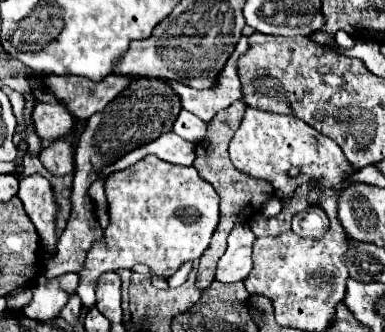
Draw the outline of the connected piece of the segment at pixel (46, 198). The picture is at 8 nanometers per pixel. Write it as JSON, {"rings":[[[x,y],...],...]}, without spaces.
{"rings":[[[39,175],[21,179],[19,197],[25,205],[25,213],[29,213],[29,219],[37,227],[41,241],[47,247],[47,253],[55,255],[55,223],[53,223],[53,217],[55,217],[57,205],[53,201],[49,181],[39,177]]]}

